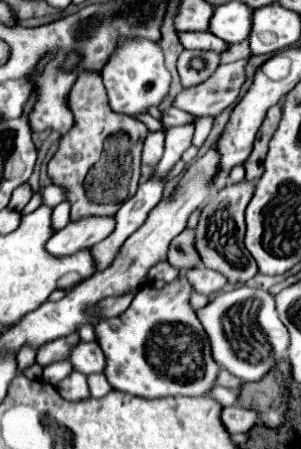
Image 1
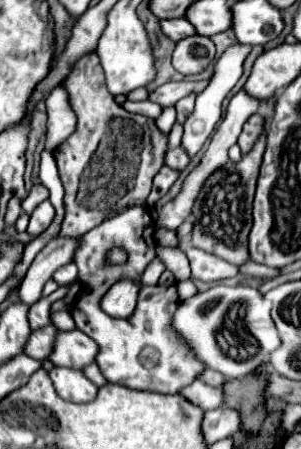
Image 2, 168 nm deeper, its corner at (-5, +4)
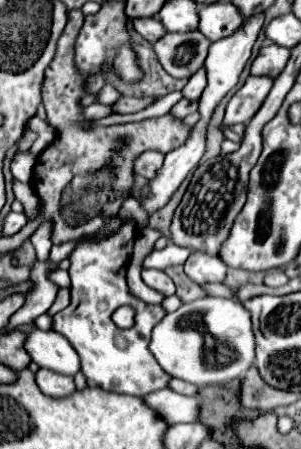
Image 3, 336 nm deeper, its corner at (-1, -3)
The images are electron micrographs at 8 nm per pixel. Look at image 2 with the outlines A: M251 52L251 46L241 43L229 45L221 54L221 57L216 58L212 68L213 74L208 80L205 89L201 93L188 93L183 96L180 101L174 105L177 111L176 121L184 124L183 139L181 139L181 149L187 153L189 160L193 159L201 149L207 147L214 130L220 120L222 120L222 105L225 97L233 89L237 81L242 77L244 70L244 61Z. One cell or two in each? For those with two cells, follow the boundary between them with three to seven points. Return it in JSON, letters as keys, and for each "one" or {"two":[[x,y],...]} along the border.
{"A":{"two":[[197,94],[193,109],[184,123]]}}

